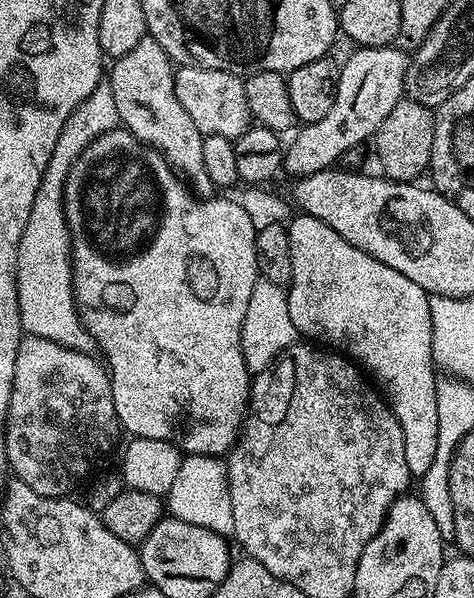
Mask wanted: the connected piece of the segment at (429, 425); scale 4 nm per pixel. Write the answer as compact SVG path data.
M299 214L292 224L286 225L286 229L292 266L286 294L289 318L293 318L296 333L308 341L338 350L378 385L383 399L401 426L401 434L405 438L405 462L412 477L422 478L437 455L437 372L431 359L429 293L421 290L417 282L409 282L405 274L393 270L393 266L385 266L365 254L365 250L349 246L337 230L329 230L329 226L317 218Z

